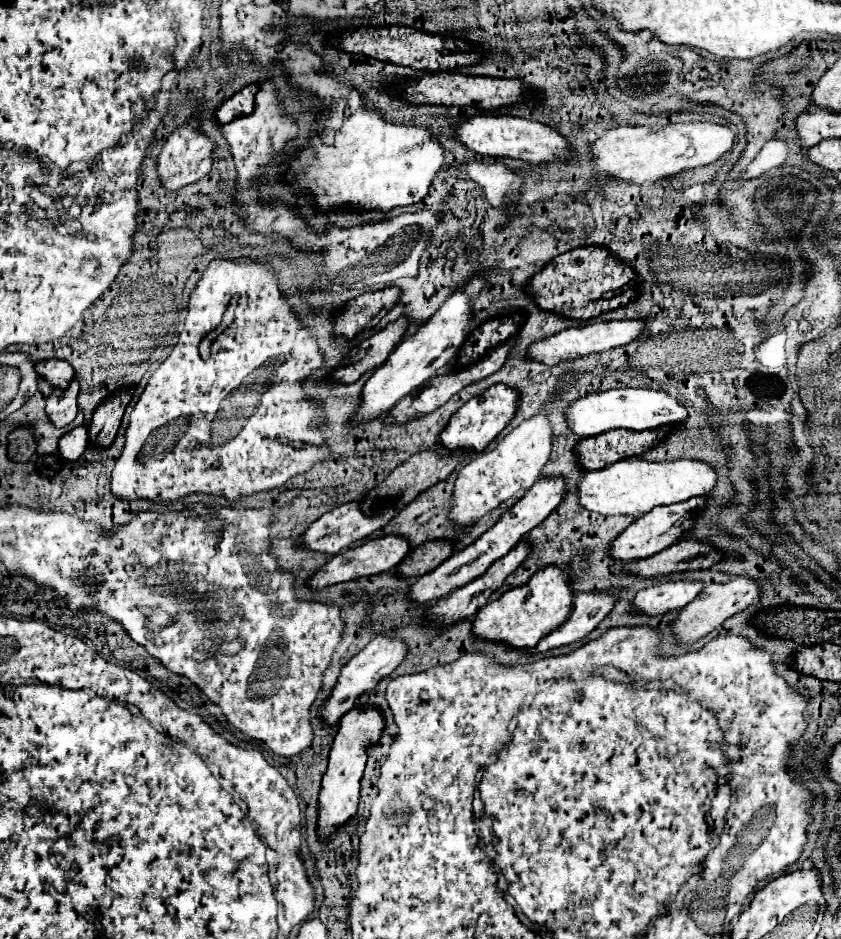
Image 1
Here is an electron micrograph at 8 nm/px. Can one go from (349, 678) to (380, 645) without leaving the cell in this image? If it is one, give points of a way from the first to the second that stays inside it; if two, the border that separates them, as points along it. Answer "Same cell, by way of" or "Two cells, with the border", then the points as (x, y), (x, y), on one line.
Same cell, by way of (374, 667)

